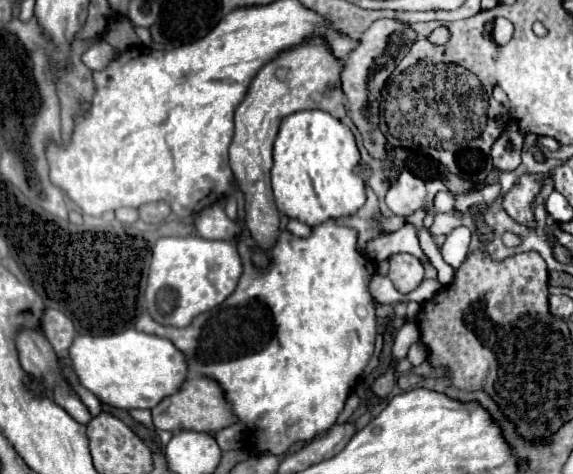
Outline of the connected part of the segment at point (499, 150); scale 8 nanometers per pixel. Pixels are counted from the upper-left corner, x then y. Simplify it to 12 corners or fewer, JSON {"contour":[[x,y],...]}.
{"contour":[[508,125],[492,147],[500,171],[520,165],[524,135]]}

